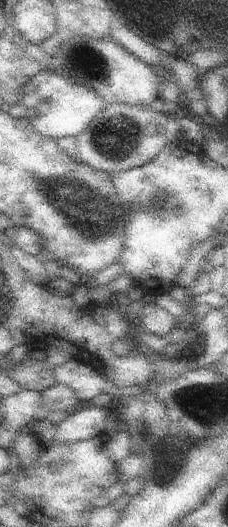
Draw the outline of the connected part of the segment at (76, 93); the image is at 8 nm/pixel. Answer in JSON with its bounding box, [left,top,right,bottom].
[22,69,104,140]

